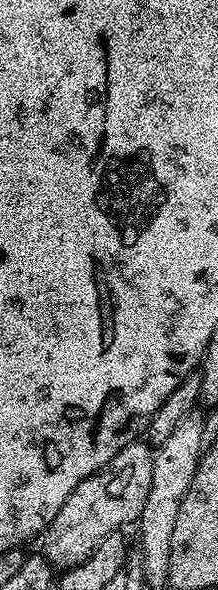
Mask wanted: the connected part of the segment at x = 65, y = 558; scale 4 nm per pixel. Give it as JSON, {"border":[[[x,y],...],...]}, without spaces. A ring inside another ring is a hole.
{"border":[[[138,438],[132,444],[123,446],[115,458],[95,475],[88,476],[75,490],[71,490],[71,498],[63,502],[63,510],[55,514],[55,518],[43,533],[45,549],[43,555],[54,569],[64,570],[79,566],[111,534],[121,532],[124,524],[140,521],[141,511],[147,502],[147,494],[151,490],[151,470],[153,469],[154,449],[144,439]]]}

